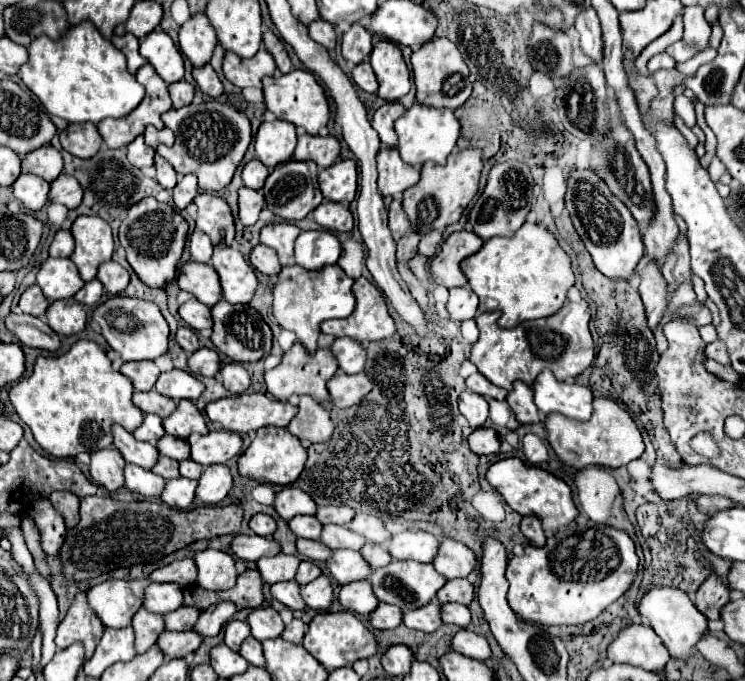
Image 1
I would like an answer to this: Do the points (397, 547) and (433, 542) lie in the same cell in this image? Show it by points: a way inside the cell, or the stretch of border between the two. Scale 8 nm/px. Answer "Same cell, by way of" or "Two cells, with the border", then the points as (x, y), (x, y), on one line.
Same cell, by way of (415, 548)

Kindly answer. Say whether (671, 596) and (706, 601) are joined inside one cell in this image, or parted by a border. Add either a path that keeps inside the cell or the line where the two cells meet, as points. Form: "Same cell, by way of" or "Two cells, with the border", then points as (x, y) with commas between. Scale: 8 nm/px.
Two cells, with the border (693, 597), (694, 604), (697, 606), (697, 609), (701, 613), (703, 613), (703, 615), (705, 615), (705, 617), (707, 617), (708, 620)

